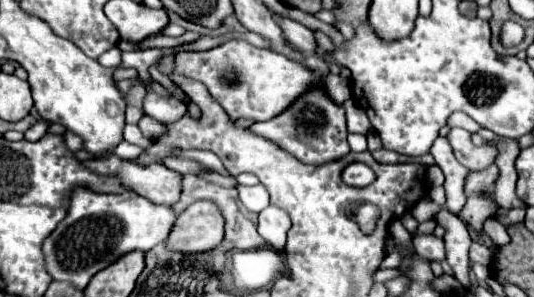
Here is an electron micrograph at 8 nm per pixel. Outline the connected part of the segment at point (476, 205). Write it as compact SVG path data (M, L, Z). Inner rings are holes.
M468 199L466 205L462 207L462 211L458 213L458 217L472 227L476 233L484 231L484 221L488 219L488 211L492 211L492 207L488 207L488 203L484 203L484 199Z

